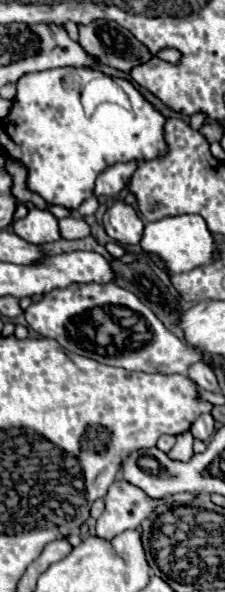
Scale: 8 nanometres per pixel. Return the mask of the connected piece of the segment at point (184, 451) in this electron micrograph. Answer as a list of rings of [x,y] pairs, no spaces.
[[[182,433],[176,437],[176,445],[170,449],[168,457],[172,459],[178,459],[178,461],[188,461],[194,451],[192,451],[192,443],[194,443],[194,437],[190,433]]]

